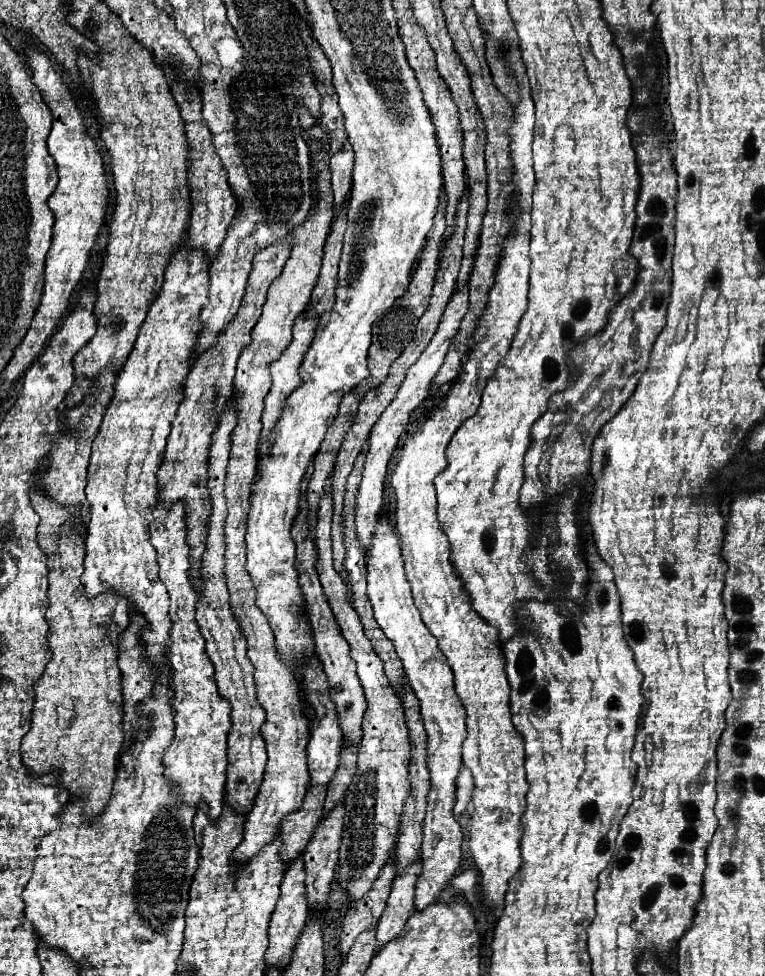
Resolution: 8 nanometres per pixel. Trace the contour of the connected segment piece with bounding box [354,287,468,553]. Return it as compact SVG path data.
M464 287L462 291L456 291L452 295L452 299L446 305L446 311L442 315L442 321L438 325L436 335L432 337L430 345L424 349L424 353L420 355L420 359L408 369L406 379L402 381L394 401L386 407L386 411L380 415L380 419L376 421L376 425L372 427L370 433L370 441L368 441L368 451L366 451L366 461L364 461L364 471L362 471L362 481L358 485L358 493L356 493L356 511L354 511L354 529L358 535L360 545L364 547L364 551L368 553L368 545L372 543L374 531L376 531L376 523L380 519L380 509L382 509L382 497L384 497L384 479L386 479L386 469L388 469L388 461L398 445L398 437L402 435L402 431L406 429L406 423L410 419L410 413L420 407L420 403L428 397L430 391L430 381L434 379L434 375L438 373L440 365L444 363L450 339L456 333L456 327L460 325L460 319L464 317L468 309L468 289Z

